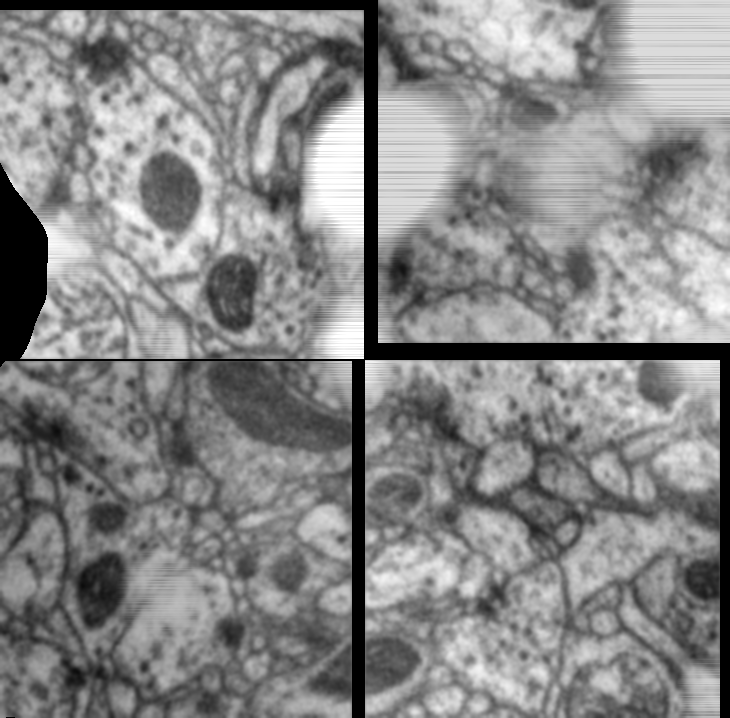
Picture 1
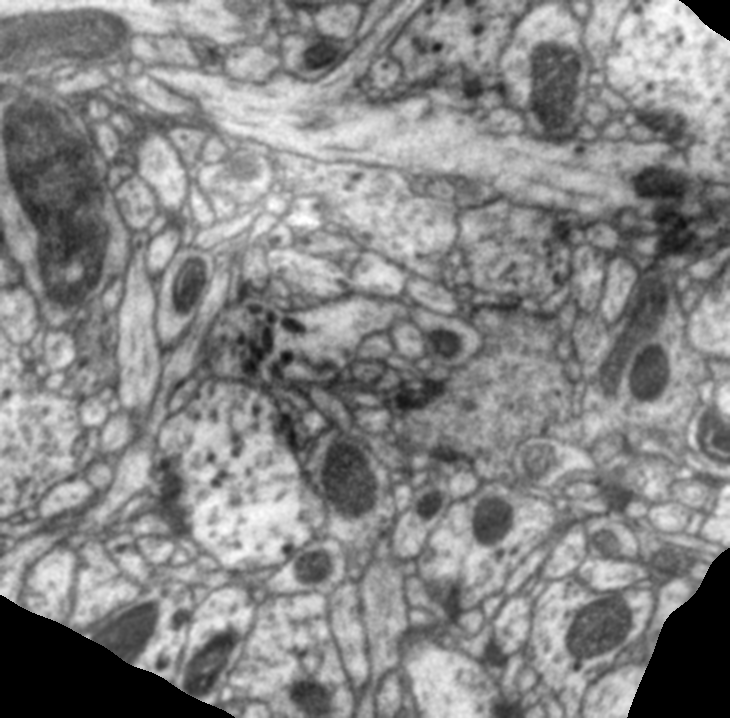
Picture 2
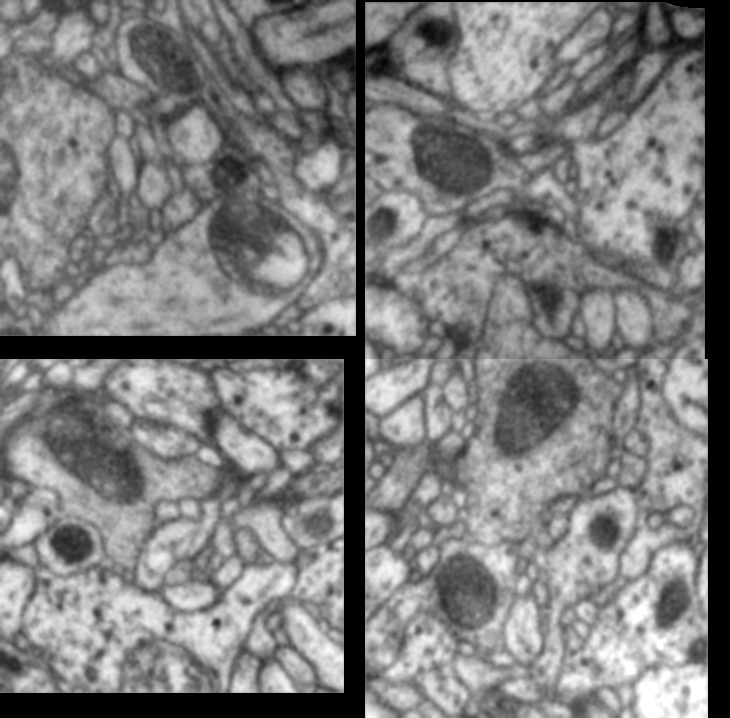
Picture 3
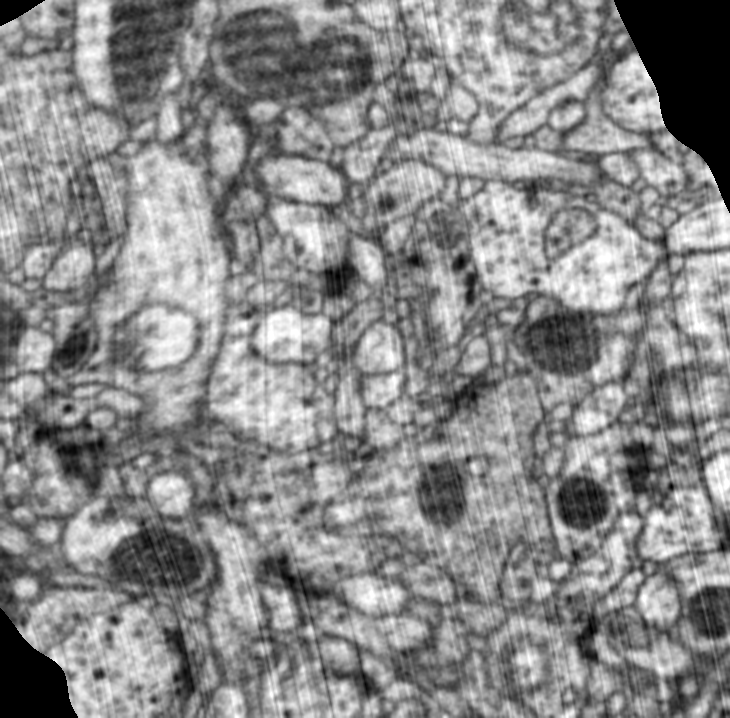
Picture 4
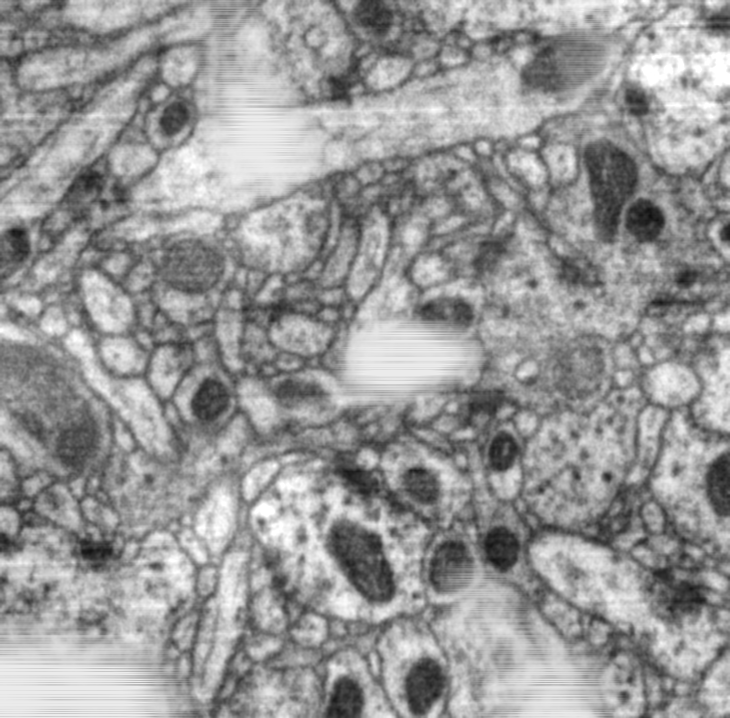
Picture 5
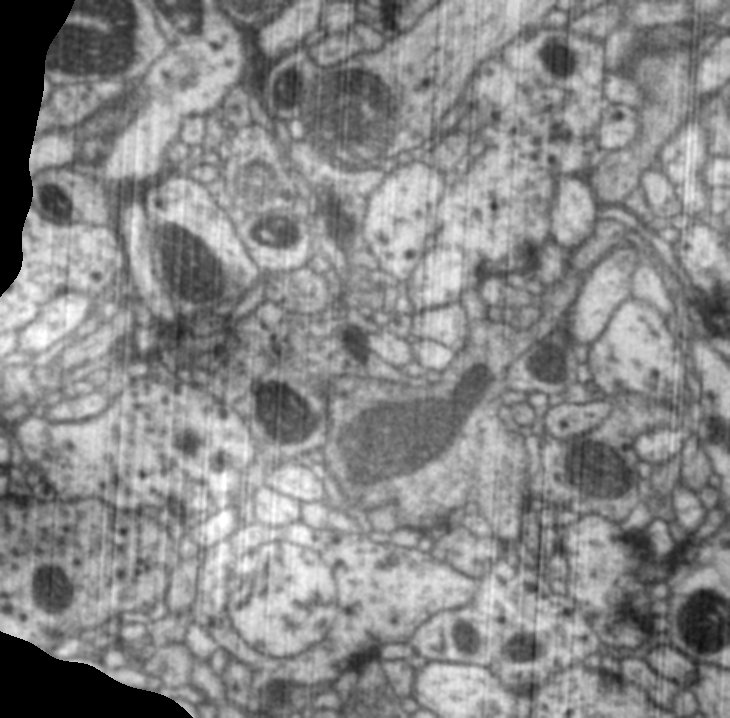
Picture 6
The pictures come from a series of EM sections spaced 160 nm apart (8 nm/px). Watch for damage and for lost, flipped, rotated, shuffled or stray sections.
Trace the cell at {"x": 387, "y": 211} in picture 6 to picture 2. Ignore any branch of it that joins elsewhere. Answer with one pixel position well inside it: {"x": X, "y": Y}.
{"x": 304, "y": 216}

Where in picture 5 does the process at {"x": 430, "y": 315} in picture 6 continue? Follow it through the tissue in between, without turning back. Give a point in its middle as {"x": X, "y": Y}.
{"x": 303, "y": 336}

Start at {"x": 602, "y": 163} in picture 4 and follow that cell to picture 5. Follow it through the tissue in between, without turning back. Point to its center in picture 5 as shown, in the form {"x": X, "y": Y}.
{"x": 310, "y": 631}

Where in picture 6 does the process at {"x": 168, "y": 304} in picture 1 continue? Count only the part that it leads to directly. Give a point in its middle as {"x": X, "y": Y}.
{"x": 223, "y": 523}

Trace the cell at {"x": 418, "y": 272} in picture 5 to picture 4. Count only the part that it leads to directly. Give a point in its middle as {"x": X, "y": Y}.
{"x": 350, "y": 409}

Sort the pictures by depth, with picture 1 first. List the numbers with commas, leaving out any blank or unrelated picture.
1, 6, 3, 4, 2, 5

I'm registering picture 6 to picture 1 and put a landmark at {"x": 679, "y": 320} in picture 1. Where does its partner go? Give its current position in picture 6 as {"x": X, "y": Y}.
{"x": 517, "y": 38}

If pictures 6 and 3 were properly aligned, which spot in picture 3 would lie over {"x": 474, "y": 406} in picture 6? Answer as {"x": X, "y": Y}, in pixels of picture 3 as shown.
{"x": 463, "y": 476}

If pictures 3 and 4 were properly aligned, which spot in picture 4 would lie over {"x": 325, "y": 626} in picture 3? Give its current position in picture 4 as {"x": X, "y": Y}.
{"x": 547, "y": 191}

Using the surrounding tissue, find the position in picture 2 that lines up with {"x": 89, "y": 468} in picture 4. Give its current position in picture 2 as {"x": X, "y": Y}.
{"x": 456, "y": 62}

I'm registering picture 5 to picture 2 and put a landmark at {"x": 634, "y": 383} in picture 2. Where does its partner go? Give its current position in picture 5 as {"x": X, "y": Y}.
{"x": 630, "y": 231}

